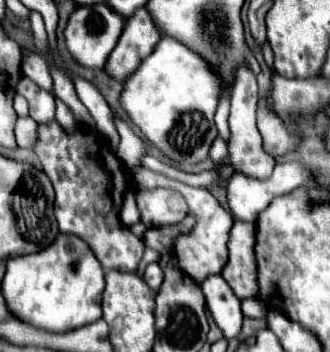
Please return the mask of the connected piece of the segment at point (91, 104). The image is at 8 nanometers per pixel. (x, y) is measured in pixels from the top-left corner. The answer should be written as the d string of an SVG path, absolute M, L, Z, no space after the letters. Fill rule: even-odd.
M72 76L72 82L74 82L74 88L76 88L76 94L78 94L80 102L88 108L88 112L90 112L92 118L96 120L96 128L112 142L112 146L114 146L114 150L116 150L120 138L118 138L116 128L114 128L112 110L110 110L110 106L106 104L104 96L98 92L98 88L96 88L92 82L88 82L88 80L80 78L80 76Z

